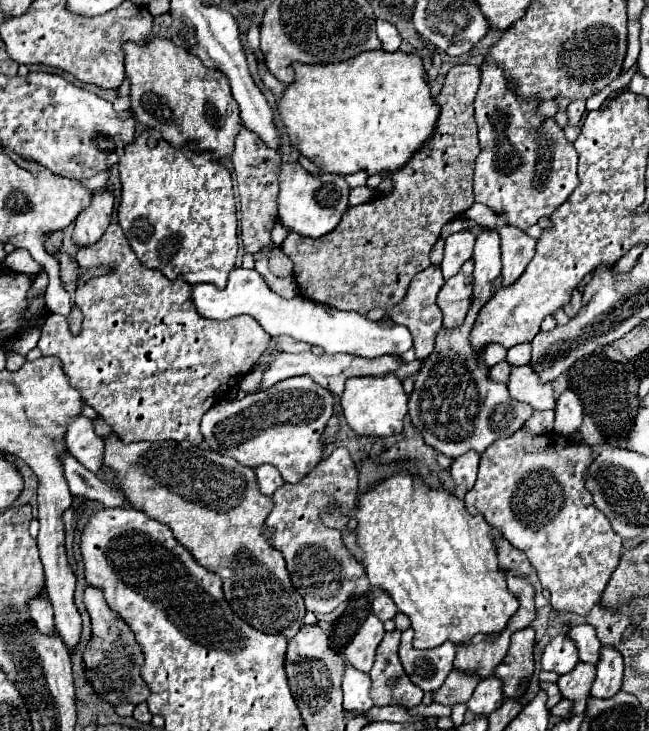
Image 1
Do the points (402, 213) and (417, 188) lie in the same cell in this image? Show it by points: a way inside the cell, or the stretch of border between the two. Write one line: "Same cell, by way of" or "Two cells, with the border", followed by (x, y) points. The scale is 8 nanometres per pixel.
Same cell, by way of (410, 200)

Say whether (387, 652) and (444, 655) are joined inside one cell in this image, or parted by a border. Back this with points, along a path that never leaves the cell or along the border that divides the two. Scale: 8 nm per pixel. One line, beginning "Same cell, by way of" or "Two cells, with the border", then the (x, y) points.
Two cells, with the border (402, 633), (398, 649), (399, 660), (411, 682), (416, 684), (421, 690), (424, 690), (424, 693)

